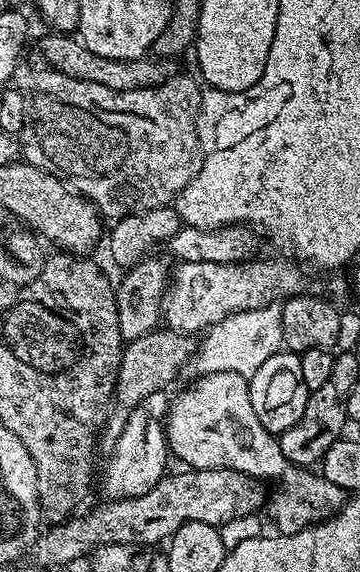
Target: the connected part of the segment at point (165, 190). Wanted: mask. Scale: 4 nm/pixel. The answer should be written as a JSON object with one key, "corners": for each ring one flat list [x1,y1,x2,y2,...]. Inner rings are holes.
{"corners":[[49,69,46,75,34,81,37,92,33,96,30,94,25,104,25,126,19,136,20,154,24,162,39,169,86,183,89,188,84,188,85,198,90,199,109,221,172,204,182,189,201,172,203,165,197,132,203,91,197,88,198,80,194,79,189,75,177,75,152,87,120,91]]}

